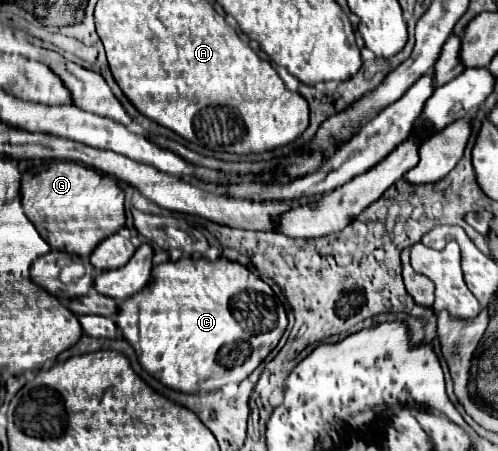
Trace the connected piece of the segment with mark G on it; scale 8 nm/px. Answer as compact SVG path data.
M54 160L30 168L22 176L22 200L26 216L34 220L40 236L44 236L52 248L80 258L88 258L104 238L126 226L124 192L118 180L78 162Z

